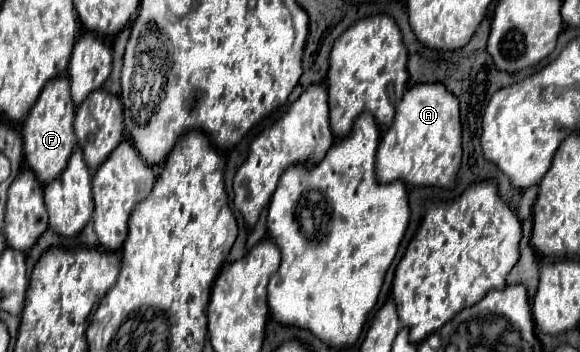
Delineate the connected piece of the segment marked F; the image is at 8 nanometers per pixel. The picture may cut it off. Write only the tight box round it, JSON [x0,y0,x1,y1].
[22,77,76,185]

